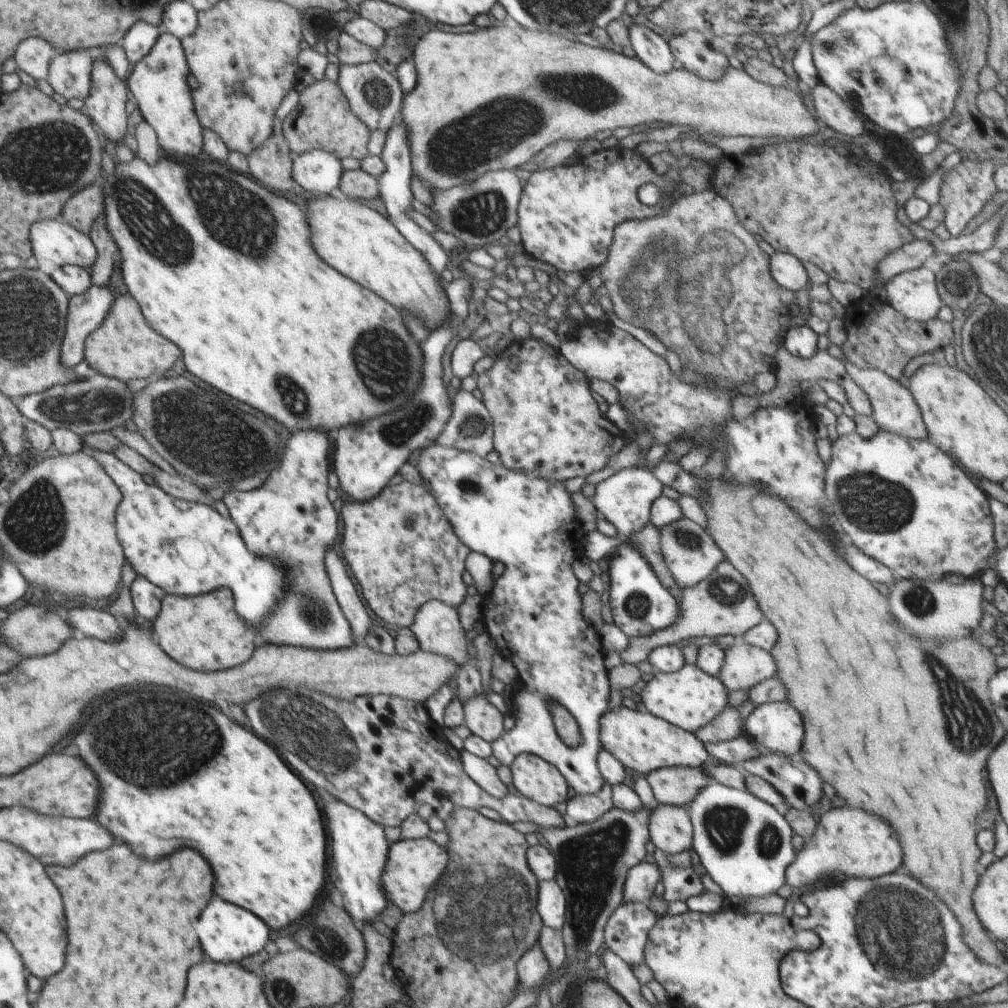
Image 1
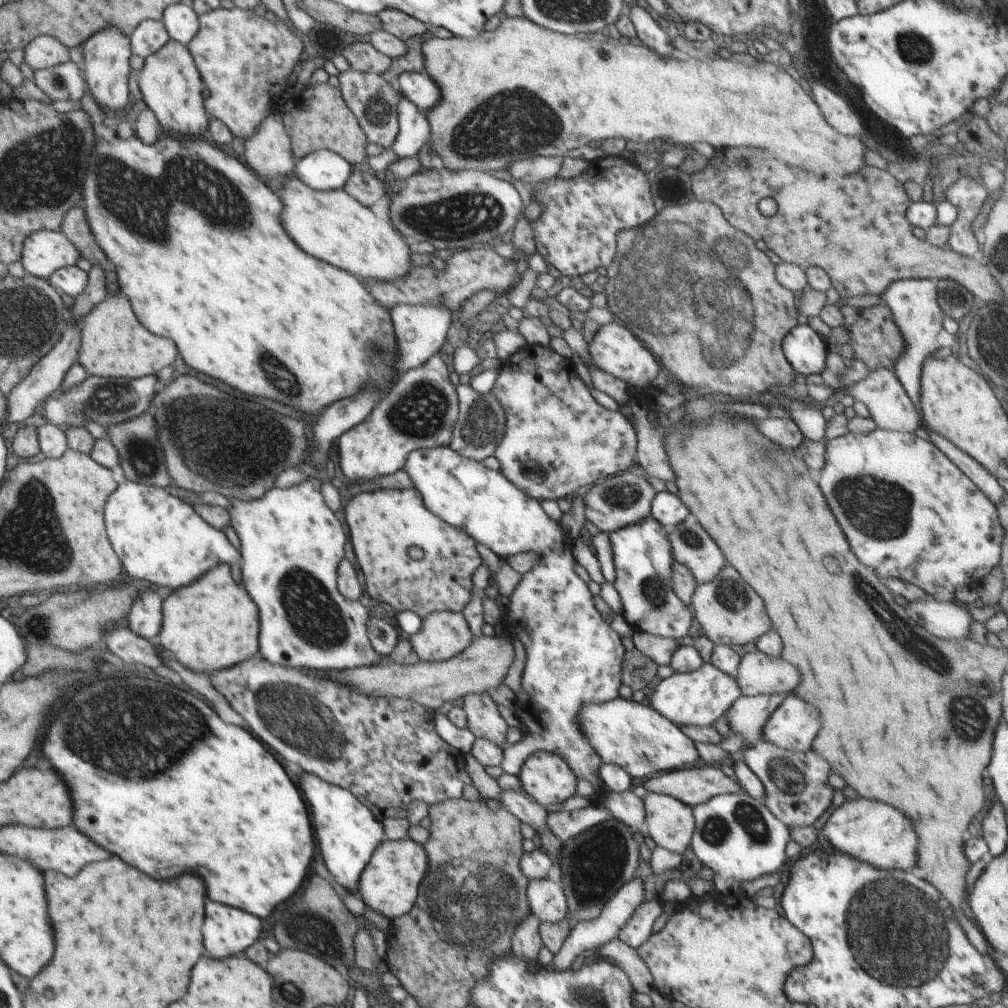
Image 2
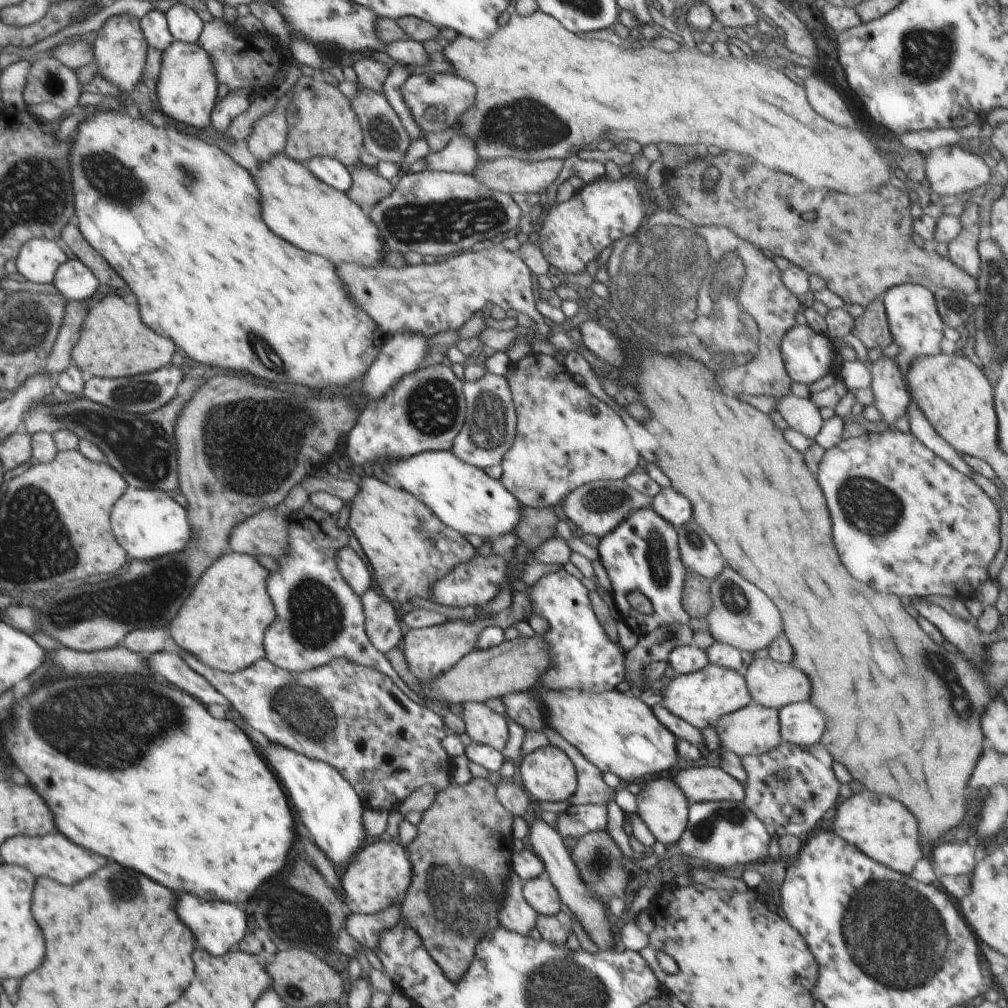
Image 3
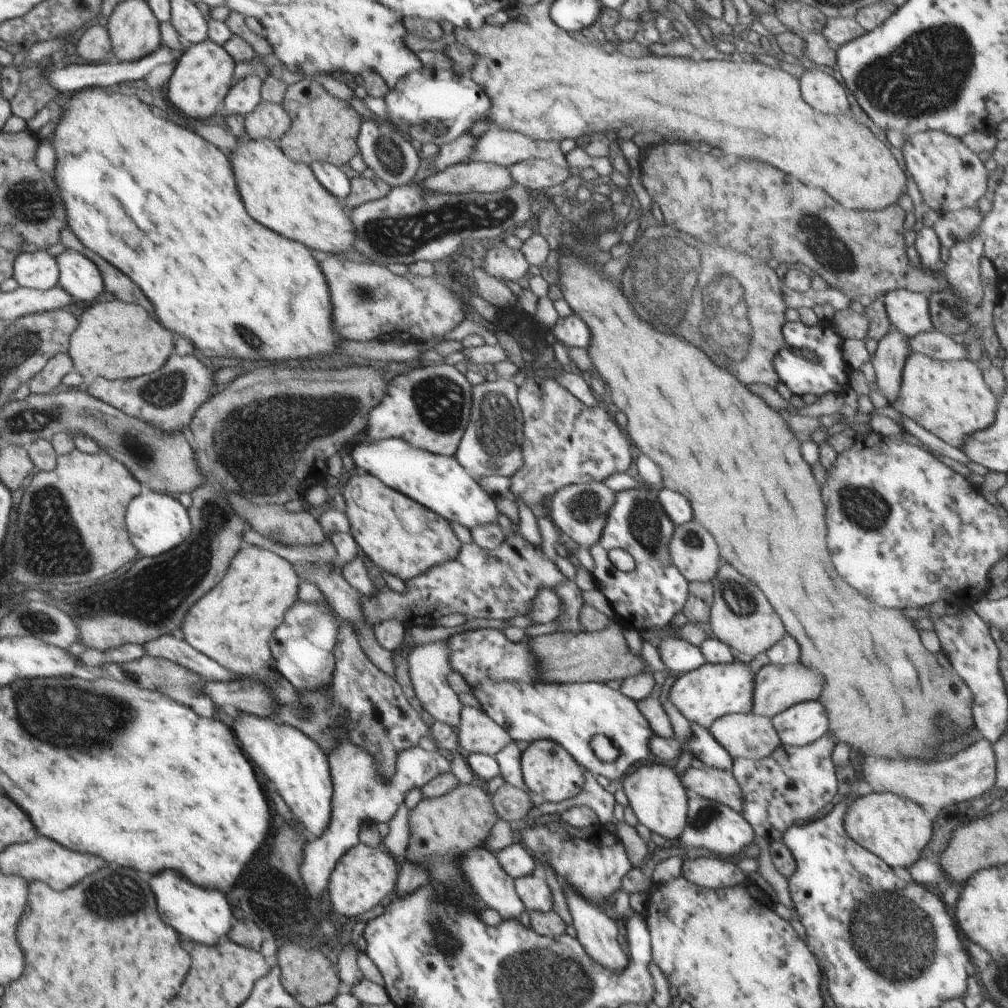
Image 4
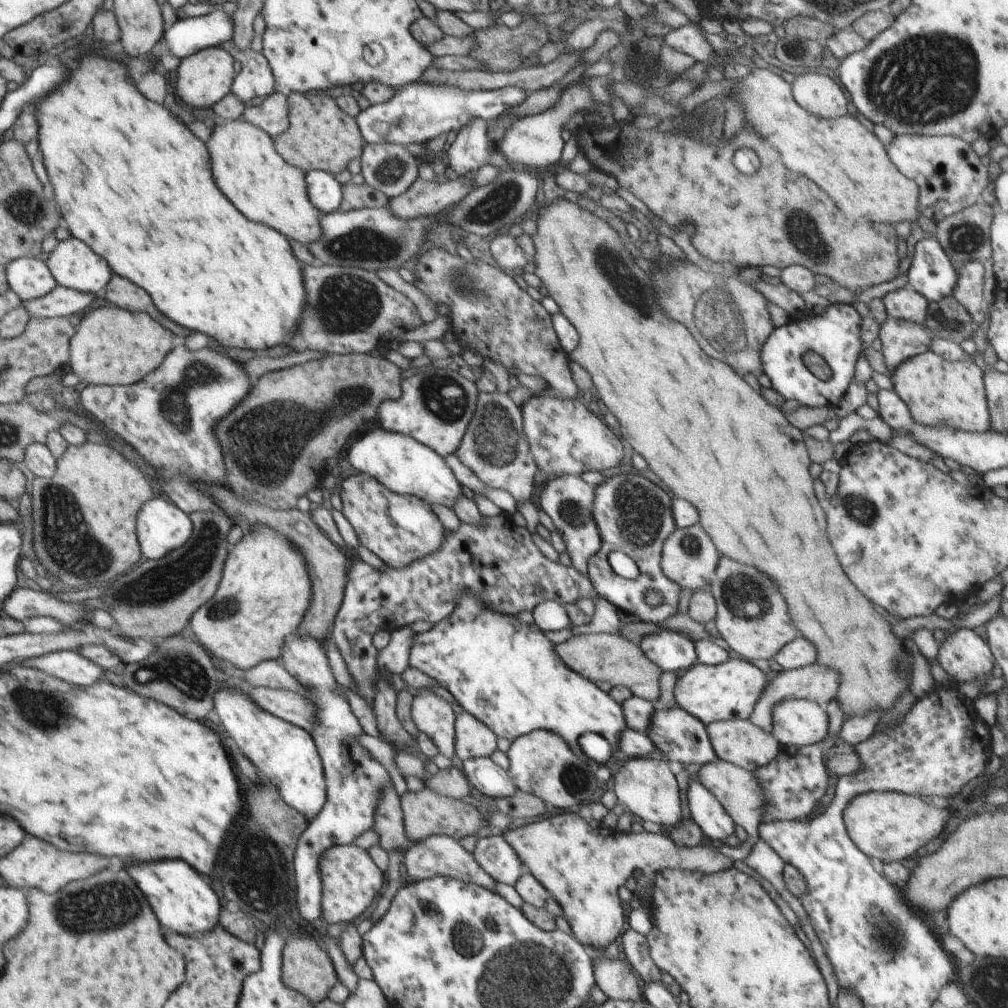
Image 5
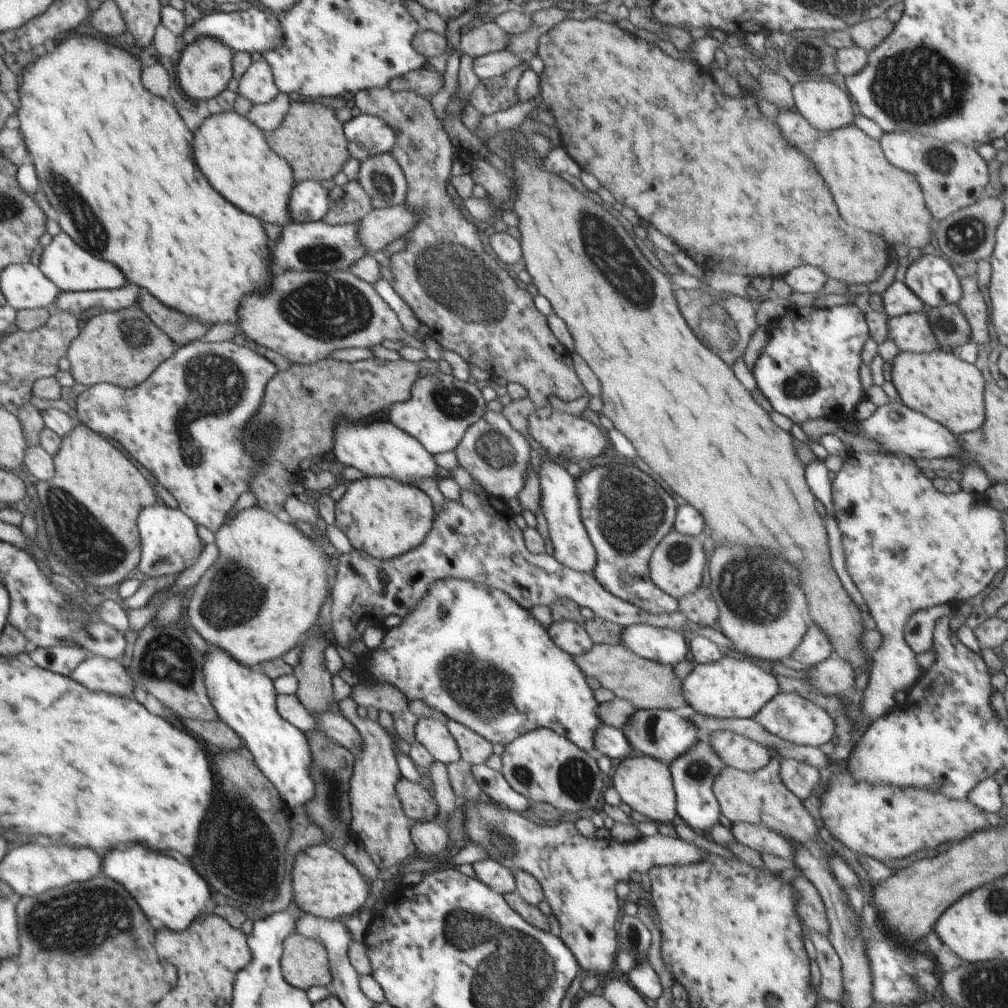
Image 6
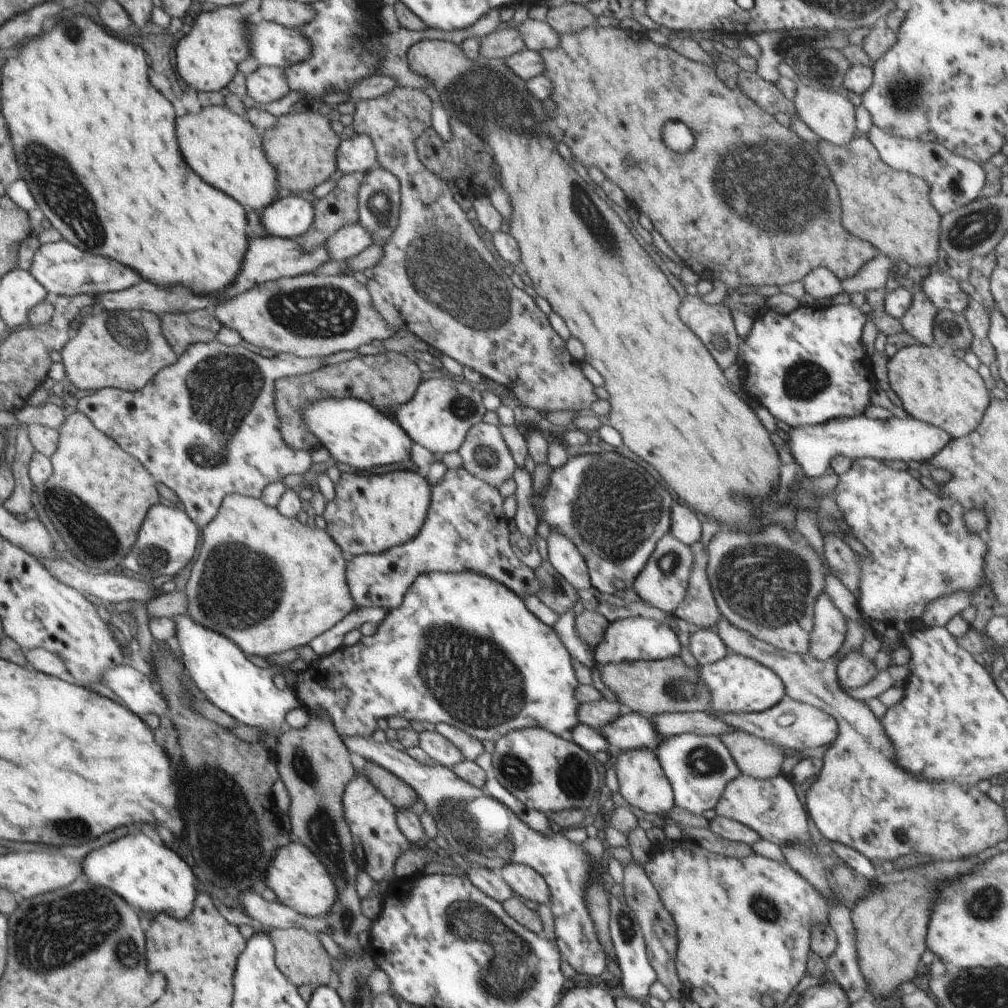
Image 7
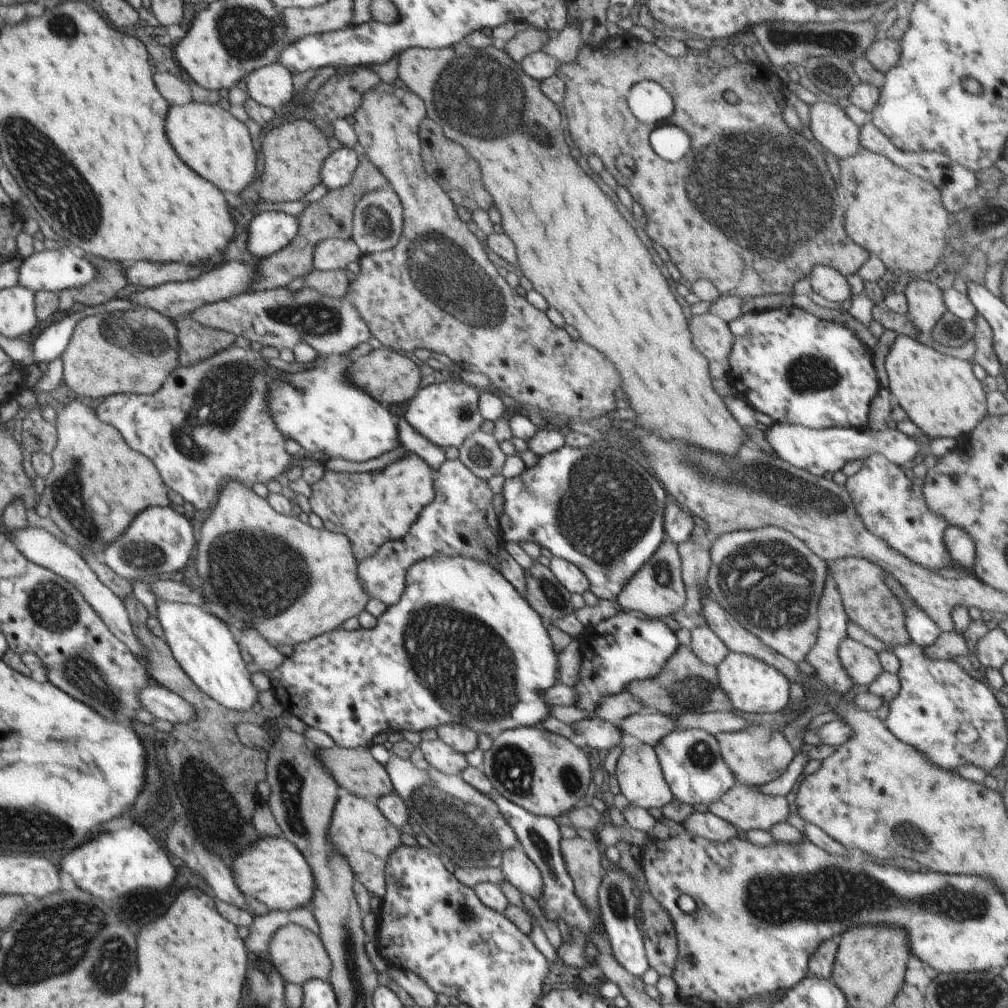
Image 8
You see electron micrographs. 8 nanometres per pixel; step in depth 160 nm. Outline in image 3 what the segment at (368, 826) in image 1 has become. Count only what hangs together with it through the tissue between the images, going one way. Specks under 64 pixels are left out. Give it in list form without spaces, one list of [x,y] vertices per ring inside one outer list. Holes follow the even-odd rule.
[[[272,742],[264,747],[262,756],[266,756],[266,764],[281,784],[292,808],[296,806],[296,814],[308,828],[316,846],[333,864],[348,864],[361,852],[367,840],[362,824],[365,807],[353,786],[330,763],[308,758],[280,743]]]

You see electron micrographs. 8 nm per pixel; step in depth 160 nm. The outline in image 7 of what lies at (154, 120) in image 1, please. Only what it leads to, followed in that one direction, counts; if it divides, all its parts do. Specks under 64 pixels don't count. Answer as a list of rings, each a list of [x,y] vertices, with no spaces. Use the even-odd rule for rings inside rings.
[[[237,5],[217,7],[199,14],[190,32],[176,46],[176,71],[190,88],[197,92],[216,92],[229,85],[238,72],[238,64],[250,58],[246,18],[248,15]]]

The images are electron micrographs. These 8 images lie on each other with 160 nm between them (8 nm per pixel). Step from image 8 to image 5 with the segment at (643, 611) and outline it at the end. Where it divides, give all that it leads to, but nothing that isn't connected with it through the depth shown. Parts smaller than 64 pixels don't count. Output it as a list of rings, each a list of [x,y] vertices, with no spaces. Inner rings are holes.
[[[692,526],[688,530],[678,530],[677,528],[666,538],[661,550],[660,562],[666,578],[681,586],[682,589],[698,590],[706,588],[710,590],[718,558],[720,558],[720,554],[714,548],[708,534],[700,526]]]

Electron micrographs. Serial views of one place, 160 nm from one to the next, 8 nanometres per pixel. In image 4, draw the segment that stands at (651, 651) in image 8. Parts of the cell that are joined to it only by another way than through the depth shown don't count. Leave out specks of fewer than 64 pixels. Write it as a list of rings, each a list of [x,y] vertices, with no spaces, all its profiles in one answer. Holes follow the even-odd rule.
[[[664,637],[654,643],[666,669],[672,672],[690,672],[702,666],[707,660],[702,651],[678,637]]]

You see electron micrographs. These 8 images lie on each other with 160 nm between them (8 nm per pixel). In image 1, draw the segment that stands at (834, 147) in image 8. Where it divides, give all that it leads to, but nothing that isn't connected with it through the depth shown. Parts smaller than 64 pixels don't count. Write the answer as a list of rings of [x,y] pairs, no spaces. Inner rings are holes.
[[[819,82],[811,91],[816,116],[823,120],[825,126],[844,134],[844,136],[860,136],[864,131],[863,118],[859,112],[829,86]]]

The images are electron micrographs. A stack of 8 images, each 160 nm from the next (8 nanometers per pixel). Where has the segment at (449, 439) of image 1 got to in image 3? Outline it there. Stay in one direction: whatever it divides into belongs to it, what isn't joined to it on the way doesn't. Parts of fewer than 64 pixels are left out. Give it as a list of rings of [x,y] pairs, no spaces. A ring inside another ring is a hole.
[[[486,372],[474,382],[464,380],[463,393],[467,402],[466,422],[454,439],[451,451],[460,460],[482,470],[500,467],[507,450],[513,445],[517,429],[517,414],[509,380]]]

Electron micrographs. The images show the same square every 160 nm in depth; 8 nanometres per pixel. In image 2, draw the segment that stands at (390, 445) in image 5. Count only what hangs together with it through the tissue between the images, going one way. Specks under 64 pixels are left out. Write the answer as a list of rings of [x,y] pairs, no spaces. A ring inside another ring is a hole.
[[[452,446],[413,450],[407,456],[403,469],[414,488],[421,494],[425,507],[441,521],[468,533],[476,543],[484,543],[499,557],[520,552],[539,554],[538,564],[524,574],[520,584],[509,596],[511,604],[508,606],[506,619],[500,622],[509,634],[508,639],[512,641],[517,637],[524,644],[527,654],[521,677],[522,689],[516,694],[517,702],[514,708],[518,720],[526,728],[525,738],[514,746],[503,746],[501,767],[504,773],[518,776],[523,762],[534,751],[550,751],[556,754],[562,752],[563,760],[568,763],[574,774],[590,781],[597,792],[600,787],[598,770],[602,764],[601,758],[582,734],[577,716],[580,707],[586,703],[608,702],[619,696],[618,688],[622,683],[621,670],[626,651],[618,633],[596,610],[588,585],[574,572],[576,561],[571,551],[574,541],[561,529],[560,522],[548,518],[540,502],[518,490],[500,470],[489,469],[480,461],[464,457]],[[520,702],[528,706],[524,708],[528,712],[524,714],[526,718],[519,712]]]

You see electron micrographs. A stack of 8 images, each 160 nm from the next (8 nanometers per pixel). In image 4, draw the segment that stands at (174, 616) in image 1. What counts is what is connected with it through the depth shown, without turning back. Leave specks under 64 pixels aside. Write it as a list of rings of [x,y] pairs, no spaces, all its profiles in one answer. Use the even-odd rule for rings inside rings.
[[[256,545],[241,548],[232,557],[224,578],[197,600],[185,614],[181,630],[188,644],[220,666],[240,677],[256,677],[272,662],[269,640],[274,630],[282,624],[285,614],[298,598],[299,577],[295,565],[270,550]]]

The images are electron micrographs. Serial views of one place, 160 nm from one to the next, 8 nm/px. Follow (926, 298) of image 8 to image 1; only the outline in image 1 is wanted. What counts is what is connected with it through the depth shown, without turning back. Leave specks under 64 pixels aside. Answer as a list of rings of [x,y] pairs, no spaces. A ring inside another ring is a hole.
[[[848,359],[841,360],[852,380],[866,393],[873,406],[872,418],[880,429],[899,434],[911,439],[926,439],[927,428],[923,421],[923,416],[917,402],[912,396],[911,390],[905,388],[899,381],[888,376],[884,371],[878,369],[858,370],[857,366],[852,366]]]

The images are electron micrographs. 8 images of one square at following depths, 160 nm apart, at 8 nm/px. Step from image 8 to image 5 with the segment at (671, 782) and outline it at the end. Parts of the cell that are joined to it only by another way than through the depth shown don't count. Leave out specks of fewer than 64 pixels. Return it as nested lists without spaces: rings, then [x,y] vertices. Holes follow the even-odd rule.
[[[690,767],[688,783],[688,806],[691,822],[702,829],[703,837],[716,845],[724,843],[726,836],[734,833],[735,822],[721,802],[700,781],[697,767]]]

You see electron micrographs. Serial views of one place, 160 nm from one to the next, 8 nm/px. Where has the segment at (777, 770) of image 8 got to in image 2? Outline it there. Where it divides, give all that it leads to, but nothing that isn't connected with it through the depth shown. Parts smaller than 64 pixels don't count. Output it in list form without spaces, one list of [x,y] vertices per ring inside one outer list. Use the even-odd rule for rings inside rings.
[[[777,694],[742,695],[724,715],[733,734],[744,738],[745,746],[756,745],[762,741],[765,724],[784,699]]]

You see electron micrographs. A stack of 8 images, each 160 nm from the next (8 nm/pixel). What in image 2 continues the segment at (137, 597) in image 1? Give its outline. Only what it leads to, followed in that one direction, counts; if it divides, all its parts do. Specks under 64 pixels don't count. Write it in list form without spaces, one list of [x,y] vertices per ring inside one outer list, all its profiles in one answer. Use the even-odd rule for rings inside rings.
[[[152,591],[139,595],[127,614],[126,626],[140,638],[154,641],[162,628],[164,596]]]

